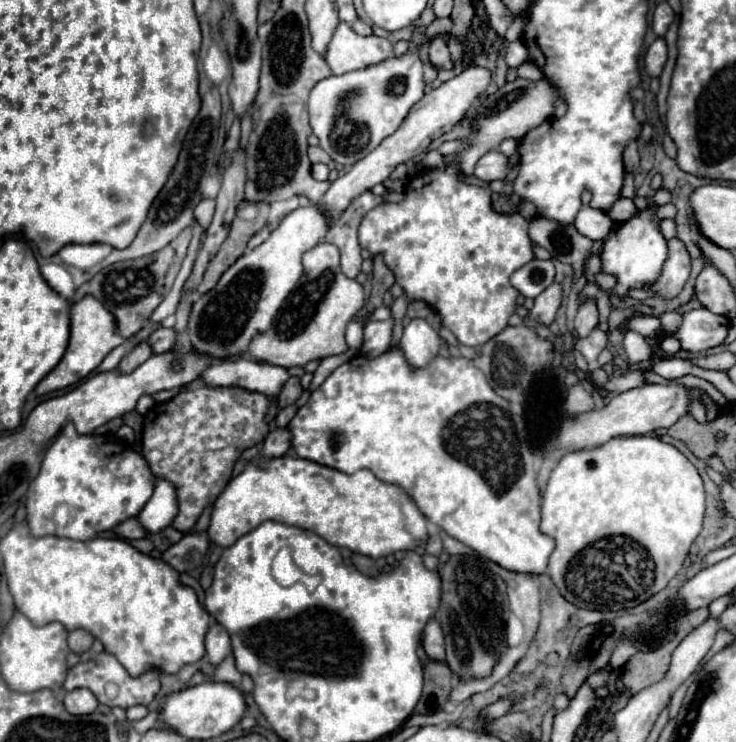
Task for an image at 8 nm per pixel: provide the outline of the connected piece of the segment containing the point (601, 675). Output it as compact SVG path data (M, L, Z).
M609 669L595 671L595 673L591 673L591 675L587 677L587 683L589 683L589 687L591 687L591 689L605 687L605 685L607 685L607 681L609 681L609 675L611 675L611 671L609 671Z

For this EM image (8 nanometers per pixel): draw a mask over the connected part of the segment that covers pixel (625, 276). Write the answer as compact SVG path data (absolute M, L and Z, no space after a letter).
M647 197L647 203L649 203L647 209L643 209L643 211L637 209L635 215L629 217L627 221L623 221L617 229L613 229L611 235L603 243L601 273L609 273L617 279L617 283L611 291L617 297L627 297L629 289L645 289L645 287L653 285L653 281L657 281L657 277L661 277L665 257L669 255L667 239L663 237L661 227L659 227L661 219L655 213L657 205L653 203L651 197Z

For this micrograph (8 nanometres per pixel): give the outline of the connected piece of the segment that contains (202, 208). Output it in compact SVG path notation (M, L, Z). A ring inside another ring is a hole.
M203 199L197 207L195 207L195 219L199 221L199 225L203 229L209 227L209 221L213 217L213 209L215 209L215 199Z

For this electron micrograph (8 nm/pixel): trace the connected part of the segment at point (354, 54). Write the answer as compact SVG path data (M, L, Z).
M339 23L325 61L335 75L343 75L347 71L365 69L369 65L377 65L393 57L391 41L383 37L361 37L347 23Z

